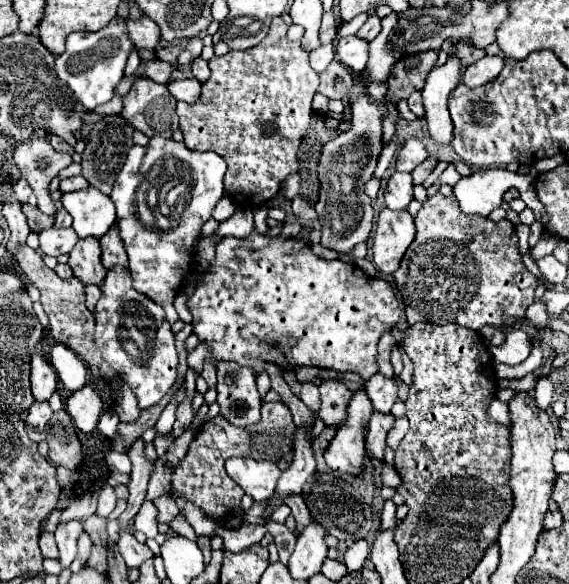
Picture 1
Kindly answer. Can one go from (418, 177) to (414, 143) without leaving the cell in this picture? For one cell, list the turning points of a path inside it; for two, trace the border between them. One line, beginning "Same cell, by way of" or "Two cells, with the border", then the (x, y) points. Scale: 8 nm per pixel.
Two cells, with the border (410, 174), (418, 165), (420, 165), (420, 163), (426, 161), (429, 155)

